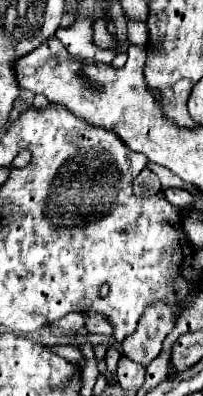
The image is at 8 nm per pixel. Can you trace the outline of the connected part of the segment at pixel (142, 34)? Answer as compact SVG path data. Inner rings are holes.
M129 21L127 23L129 27L129 43L131 45L145 45L147 43L147 25L145 23L139 23L139 21Z

